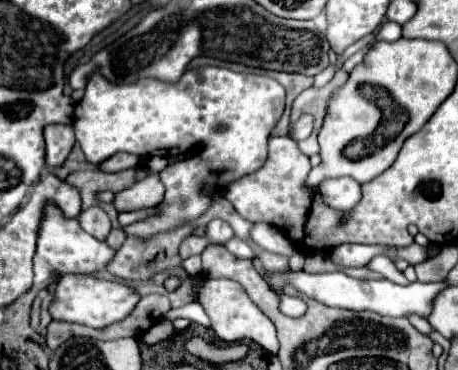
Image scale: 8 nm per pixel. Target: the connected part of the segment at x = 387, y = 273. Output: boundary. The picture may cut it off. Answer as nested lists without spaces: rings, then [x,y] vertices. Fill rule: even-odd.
[[[377,256],[375,260],[371,260],[367,268],[371,268],[371,270],[383,274],[387,280],[391,280],[391,282],[395,282],[395,284],[409,284],[409,280],[405,278],[405,274],[399,272],[399,270],[393,266],[393,262],[391,262],[389,258],[385,258],[385,256]]]

